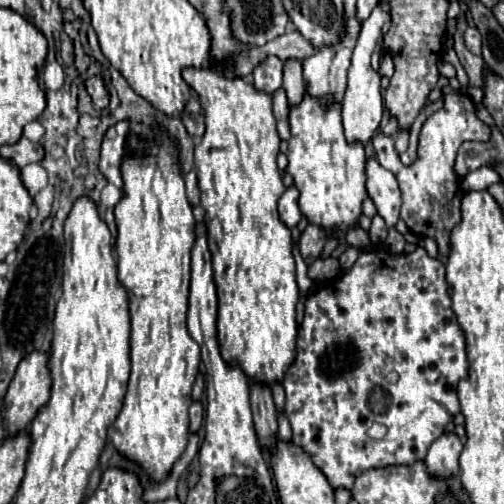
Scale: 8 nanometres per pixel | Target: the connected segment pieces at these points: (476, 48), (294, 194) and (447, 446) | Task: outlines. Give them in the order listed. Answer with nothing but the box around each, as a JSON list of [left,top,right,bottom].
[[465,24,481,56],[279,186,301,228],[425,432,463,478]]

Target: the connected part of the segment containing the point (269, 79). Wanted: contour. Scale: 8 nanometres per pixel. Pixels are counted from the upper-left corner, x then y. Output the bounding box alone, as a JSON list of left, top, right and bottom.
[253,58,283,94]

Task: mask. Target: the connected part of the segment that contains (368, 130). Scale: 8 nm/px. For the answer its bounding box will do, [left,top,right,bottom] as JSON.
[343,6,389,142]

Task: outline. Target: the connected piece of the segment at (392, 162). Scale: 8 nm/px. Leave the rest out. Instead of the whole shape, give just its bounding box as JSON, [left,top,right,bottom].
[373,92,491,256]

